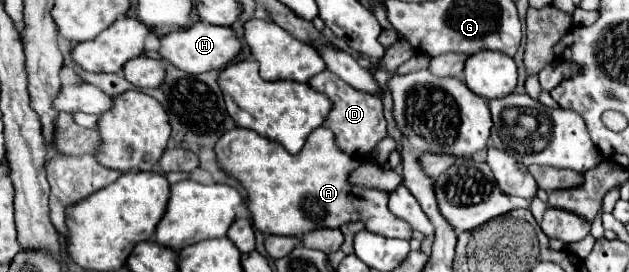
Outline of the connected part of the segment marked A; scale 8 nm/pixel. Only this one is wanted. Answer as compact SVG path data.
M239 126L219 138L215 152L221 168L245 186L253 224L263 234L301 236L317 228L341 228L343 224L361 220L369 232L411 240L413 228L405 220L393 216L387 208L389 192L377 188L355 188L349 184L349 174L361 164L361 160L341 152L333 132L325 126L311 132L307 144L295 156L279 142L267 140L255 130L243 130Z

